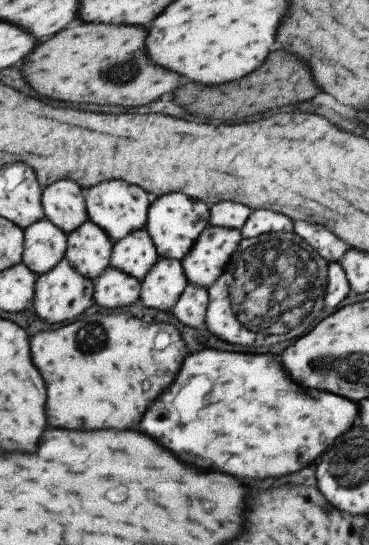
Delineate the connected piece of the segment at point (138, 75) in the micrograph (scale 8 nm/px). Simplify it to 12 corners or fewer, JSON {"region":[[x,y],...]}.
{"region":[[68,25],[26,57],[30,87],[62,103],[140,107],[177,73],[142,27]]}

